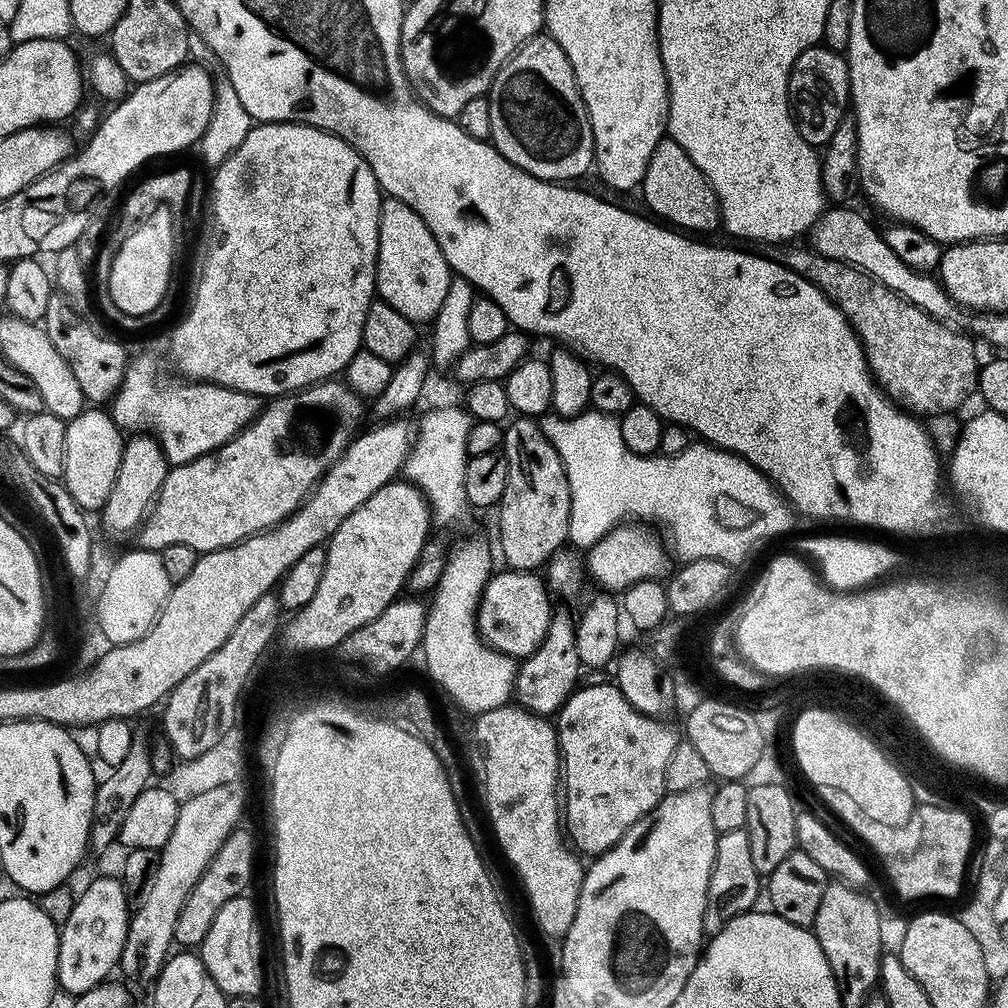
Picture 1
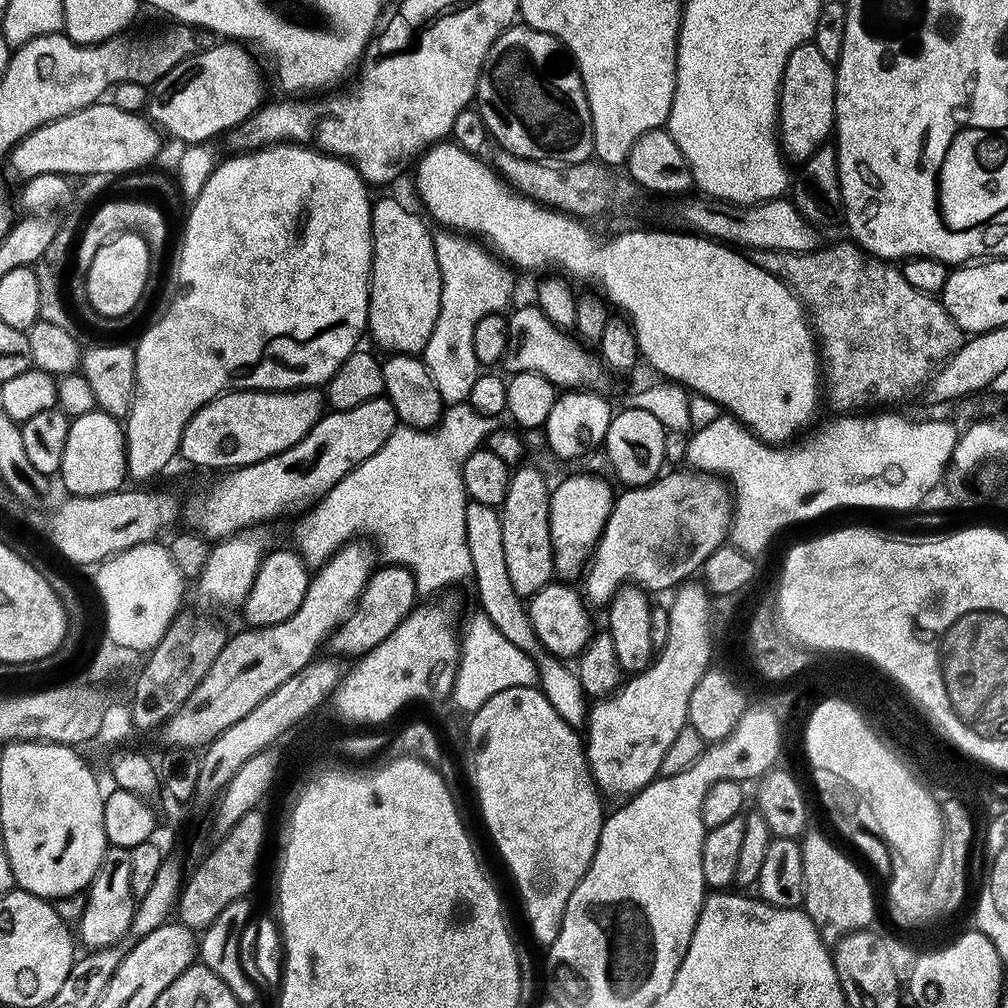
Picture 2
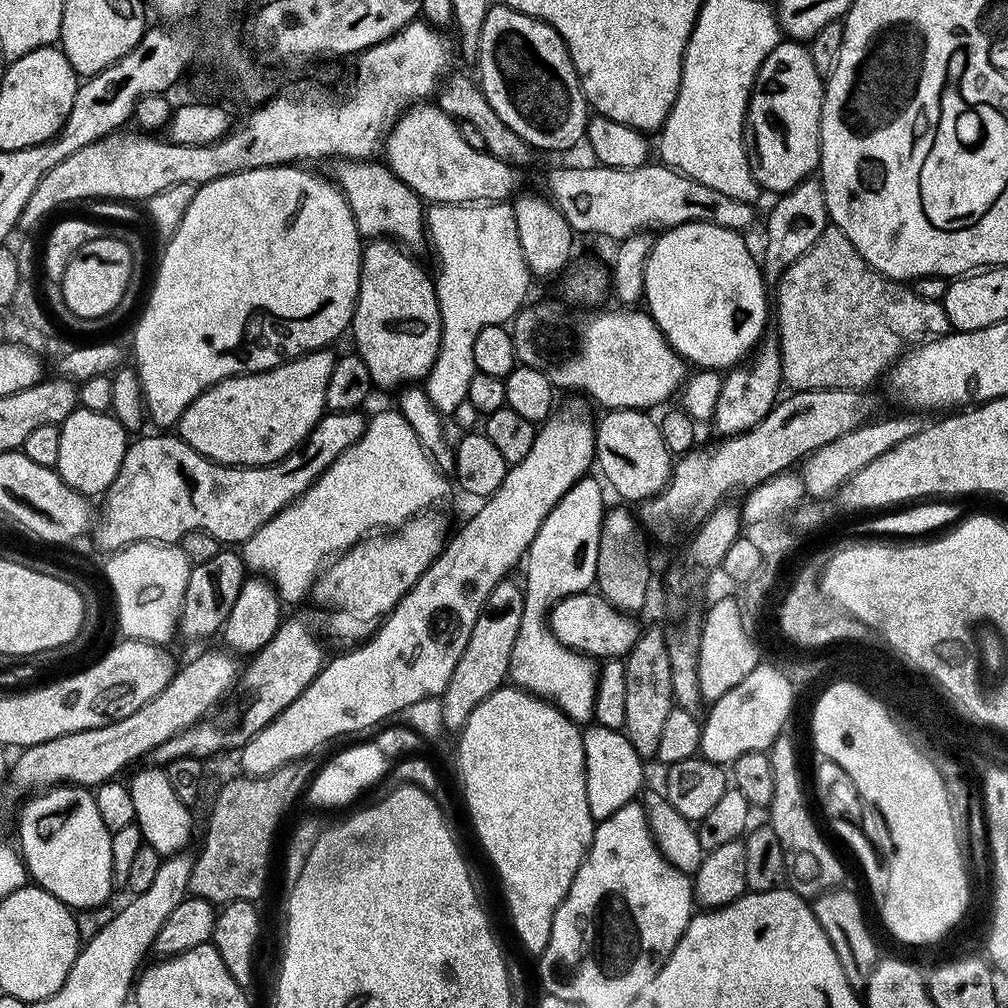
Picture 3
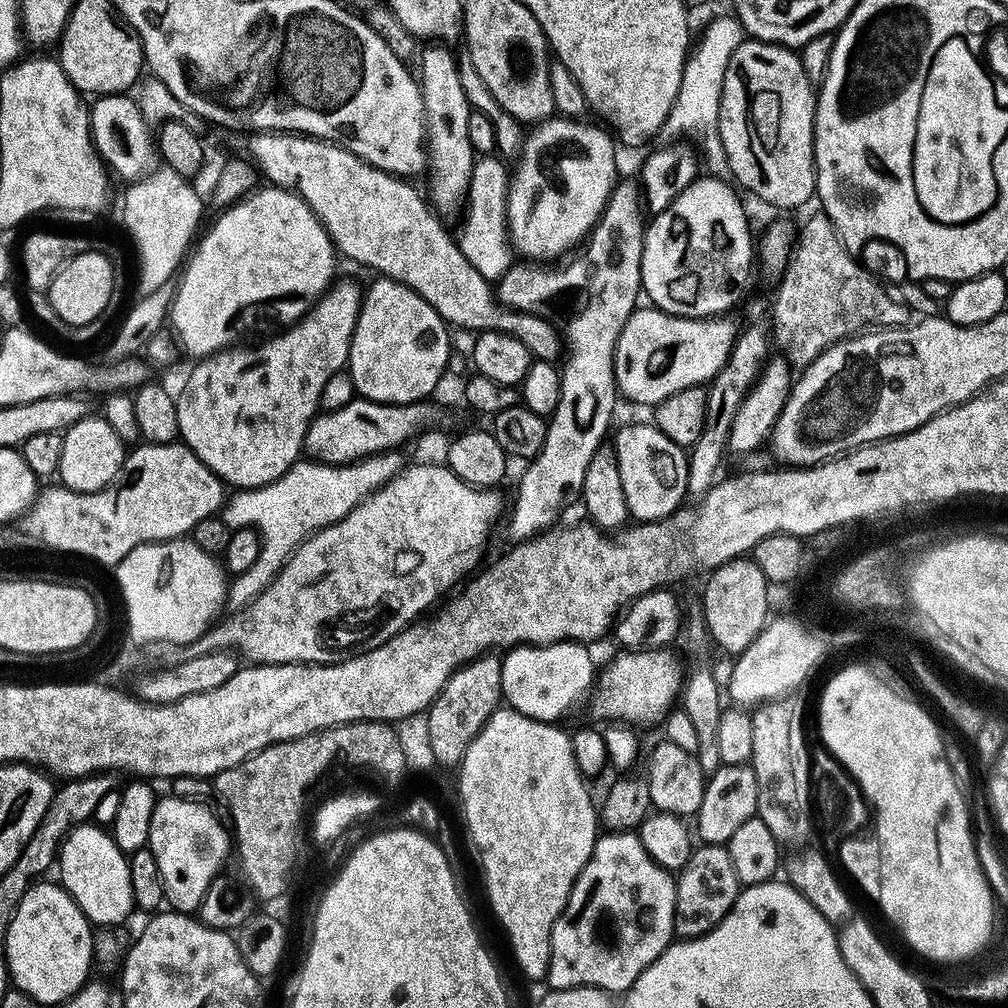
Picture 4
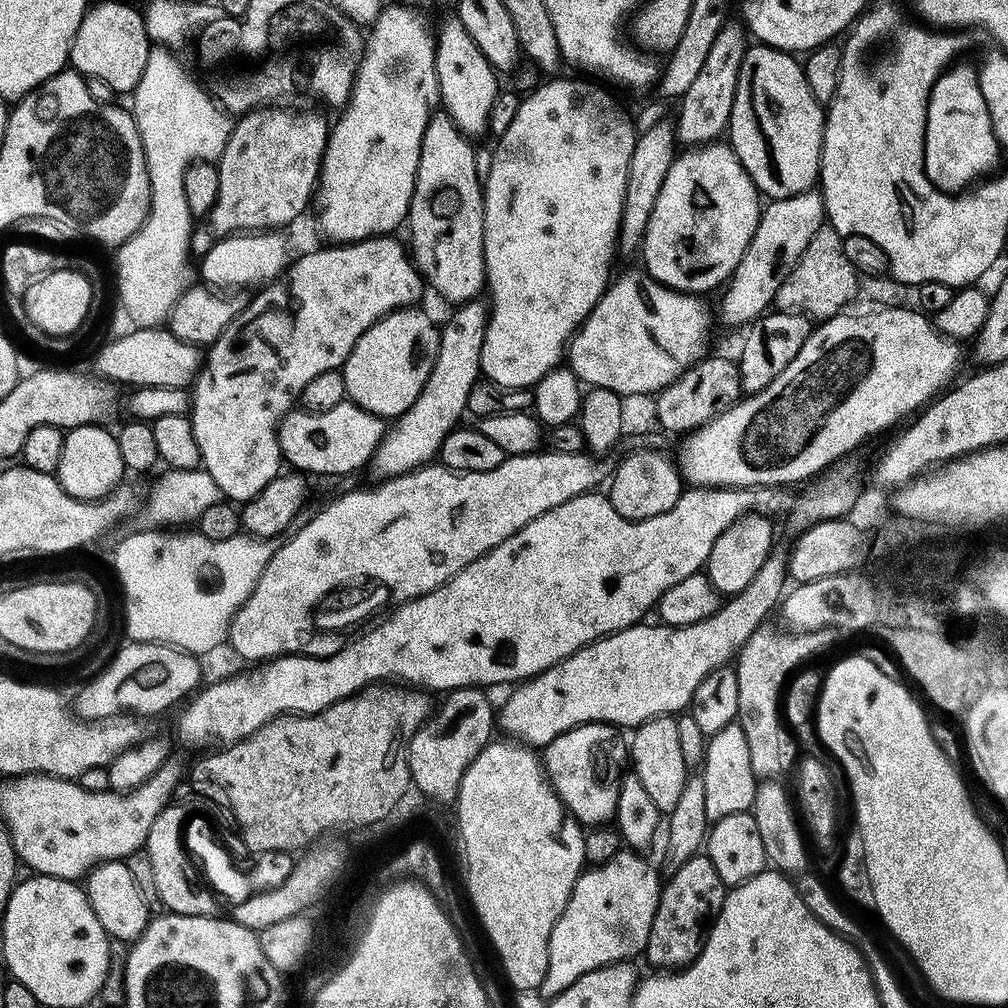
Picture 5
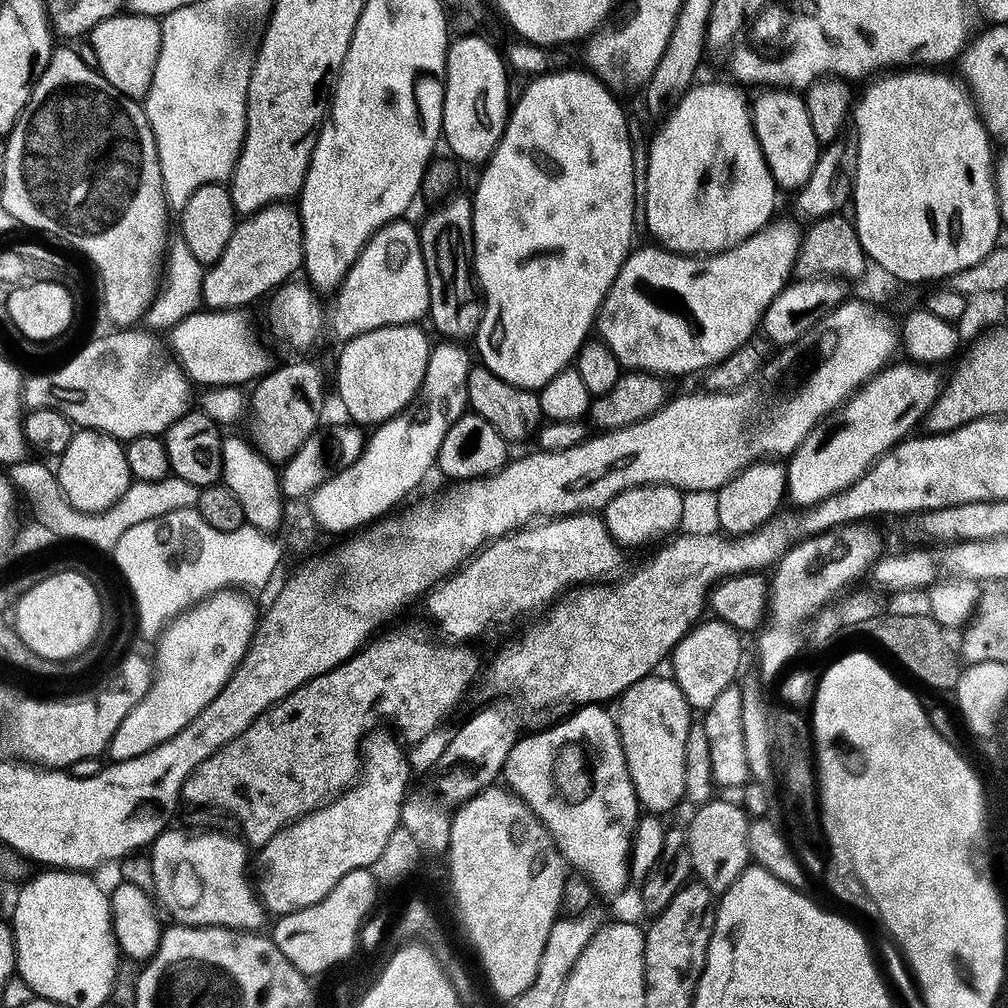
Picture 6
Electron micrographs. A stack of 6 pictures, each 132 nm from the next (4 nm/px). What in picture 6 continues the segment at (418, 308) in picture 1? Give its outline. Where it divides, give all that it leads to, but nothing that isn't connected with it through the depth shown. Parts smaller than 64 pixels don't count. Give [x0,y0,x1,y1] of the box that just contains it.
[336,324,430,426]

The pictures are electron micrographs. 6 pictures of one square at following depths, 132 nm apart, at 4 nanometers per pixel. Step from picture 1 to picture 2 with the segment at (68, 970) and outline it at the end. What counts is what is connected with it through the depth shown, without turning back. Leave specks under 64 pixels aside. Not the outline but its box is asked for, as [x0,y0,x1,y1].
[78,846,137,950]

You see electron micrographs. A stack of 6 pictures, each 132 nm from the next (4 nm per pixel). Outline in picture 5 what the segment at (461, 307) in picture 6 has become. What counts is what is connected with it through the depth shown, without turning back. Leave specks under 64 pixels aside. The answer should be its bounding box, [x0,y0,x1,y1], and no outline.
[406,110,487,306]

